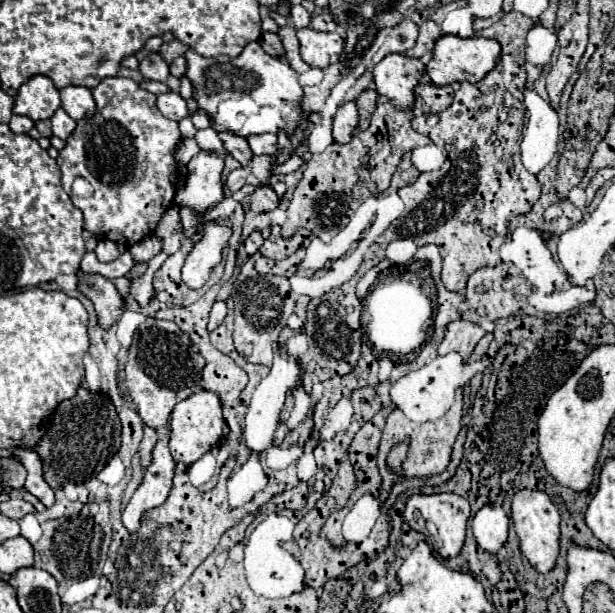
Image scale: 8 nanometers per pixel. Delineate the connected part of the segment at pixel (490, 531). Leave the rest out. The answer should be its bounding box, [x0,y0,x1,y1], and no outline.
[472,504,508,554]

